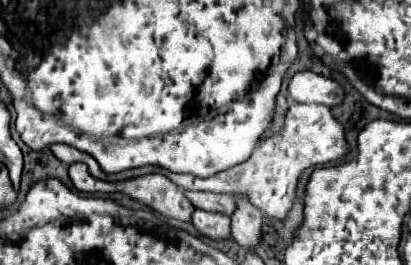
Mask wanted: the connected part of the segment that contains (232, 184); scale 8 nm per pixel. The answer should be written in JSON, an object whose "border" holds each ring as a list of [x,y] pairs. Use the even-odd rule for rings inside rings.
{"border":[[[294,103],[288,113],[286,113],[286,123],[284,129],[276,135],[272,135],[266,141],[260,141],[258,147],[254,149],[254,153],[250,155],[250,159],[246,159],[240,165],[234,165],[214,177],[194,177],[194,175],[186,175],[186,173],[172,173],[168,169],[160,169],[160,167],[142,167],[142,169],[132,169],[118,175],[106,175],[98,163],[94,163],[94,159],[88,153],[82,153],[74,147],[68,145],[52,145],[50,147],[52,153],[64,161],[66,165],[70,163],[86,163],[90,167],[90,173],[96,179],[102,181],[124,181],[124,179],[134,179],[136,175],[146,175],[146,173],[164,173],[170,175],[170,179],[182,187],[184,191],[210,191],[210,193],[228,193],[228,195],[244,195],[254,207],[258,207],[266,217],[274,217],[274,219],[284,219],[294,203],[294,195],[296,195],[296,185],[298,179],[302,175],[302,171],[314,167],[314,165],[326,165],[332,161],[342,159],[348,153],[348,141],[344,135],[344,127],[334,119],[334,115],[330,113],[328,107],[324,105],[298,105]]]}

